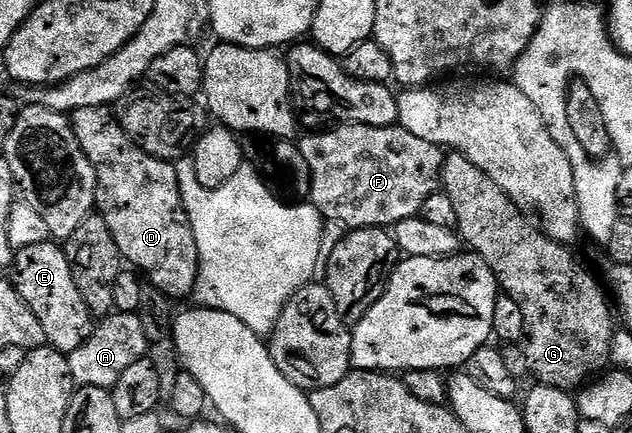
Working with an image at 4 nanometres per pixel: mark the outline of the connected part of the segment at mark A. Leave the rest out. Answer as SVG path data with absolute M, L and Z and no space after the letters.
M134 313L108 314L93 328L92 333L78 347L78 351L67 354L70 363L70 375L77 386L89 385L111 389L122 379L122 375L133 363L145 360L148 356L146 331L142 331L142 319Z

